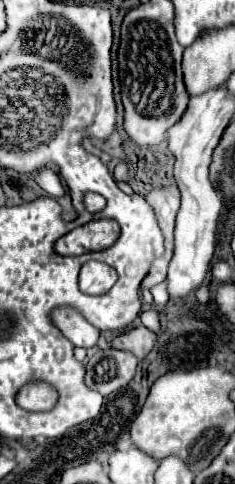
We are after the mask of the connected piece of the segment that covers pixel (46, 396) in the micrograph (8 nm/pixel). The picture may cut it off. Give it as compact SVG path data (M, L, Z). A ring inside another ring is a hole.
M33 381L33 383L25 385L19 391L17 401L27 411L47 411L47 409L51 409L55 405L57 395L55 395L55 391L47 383Z

